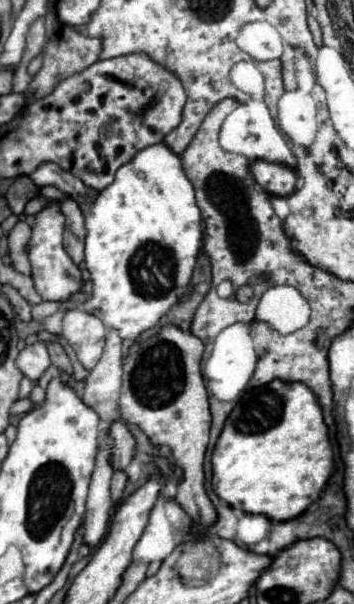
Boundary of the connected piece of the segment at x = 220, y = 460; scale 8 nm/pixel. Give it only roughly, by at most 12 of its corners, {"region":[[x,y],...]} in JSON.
{"region":[[304,383],[248,389],[210,461],[212,491],[288,521],[334,469]]}

